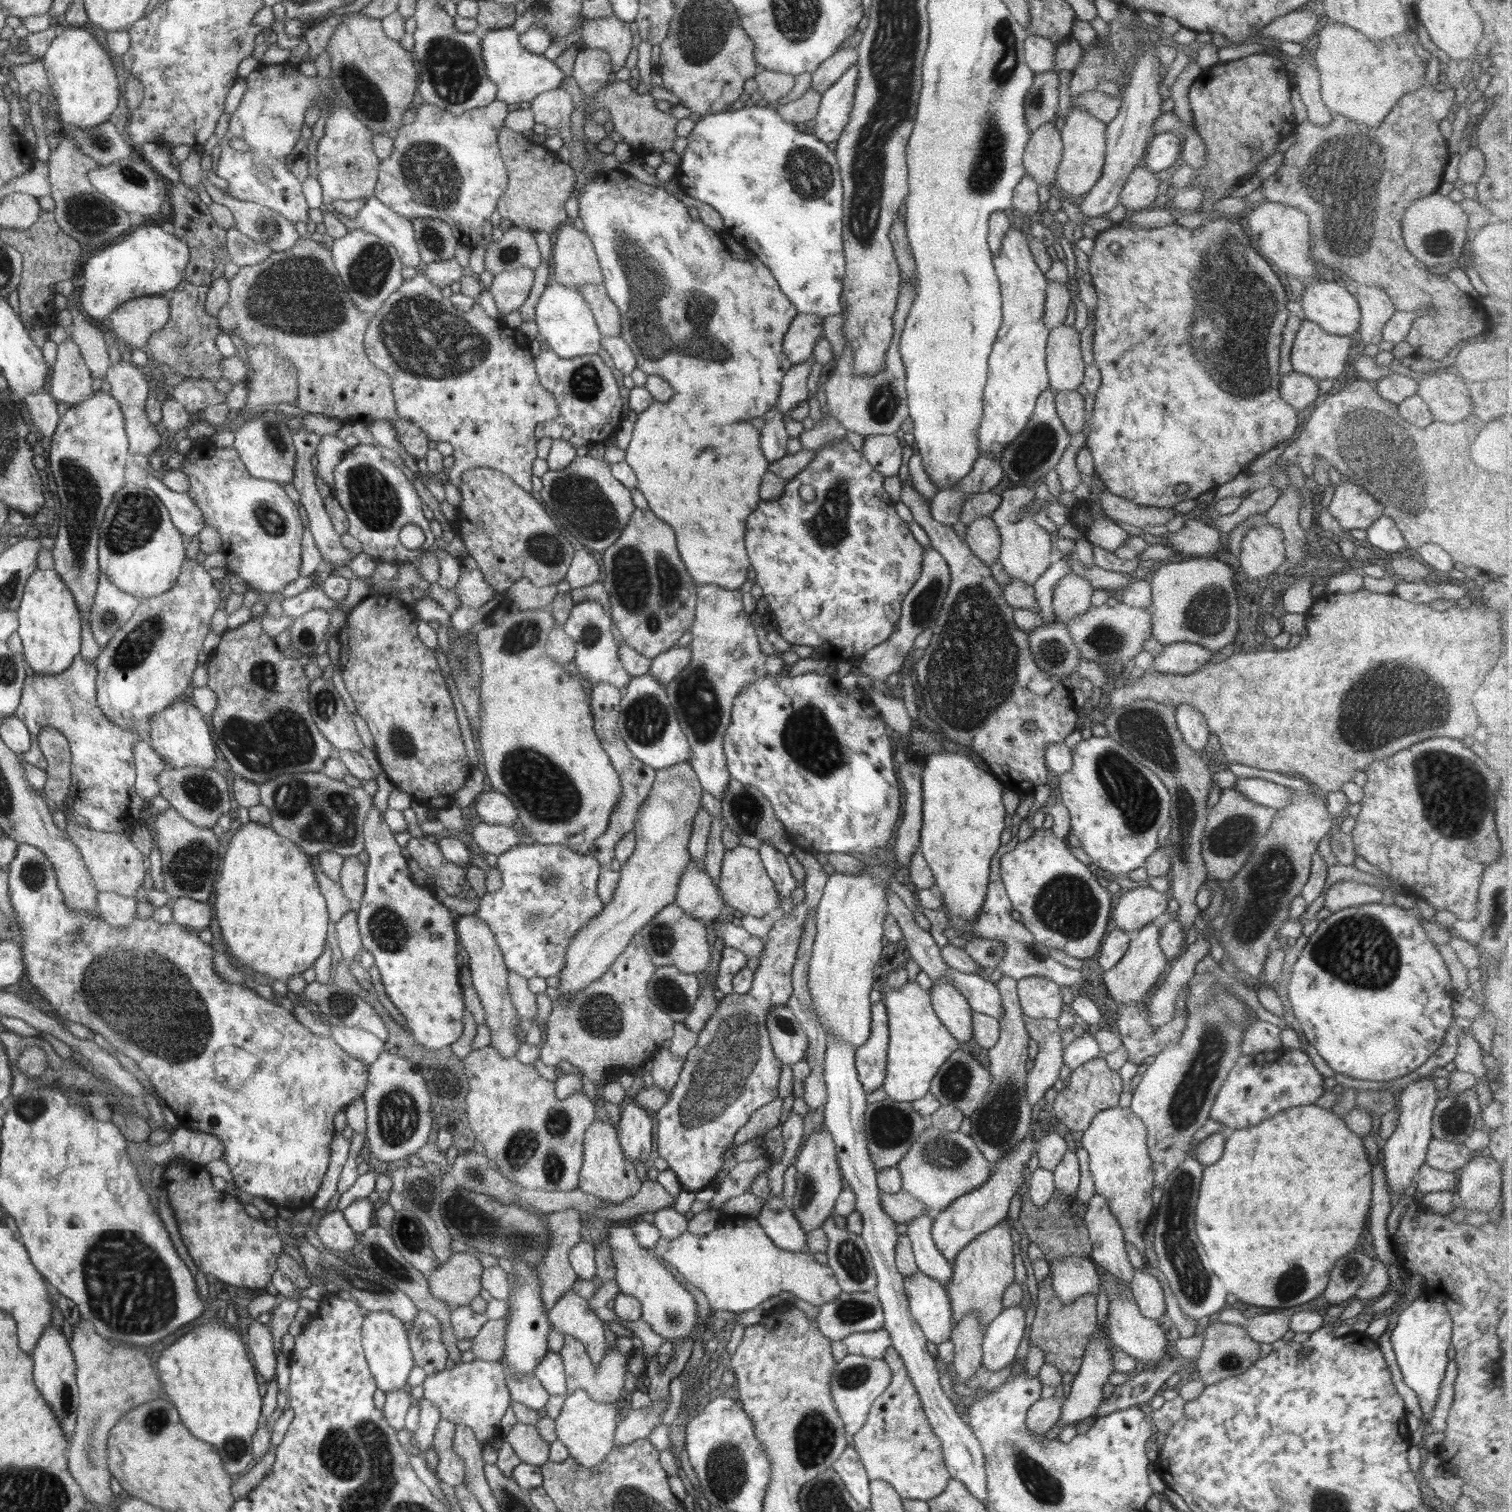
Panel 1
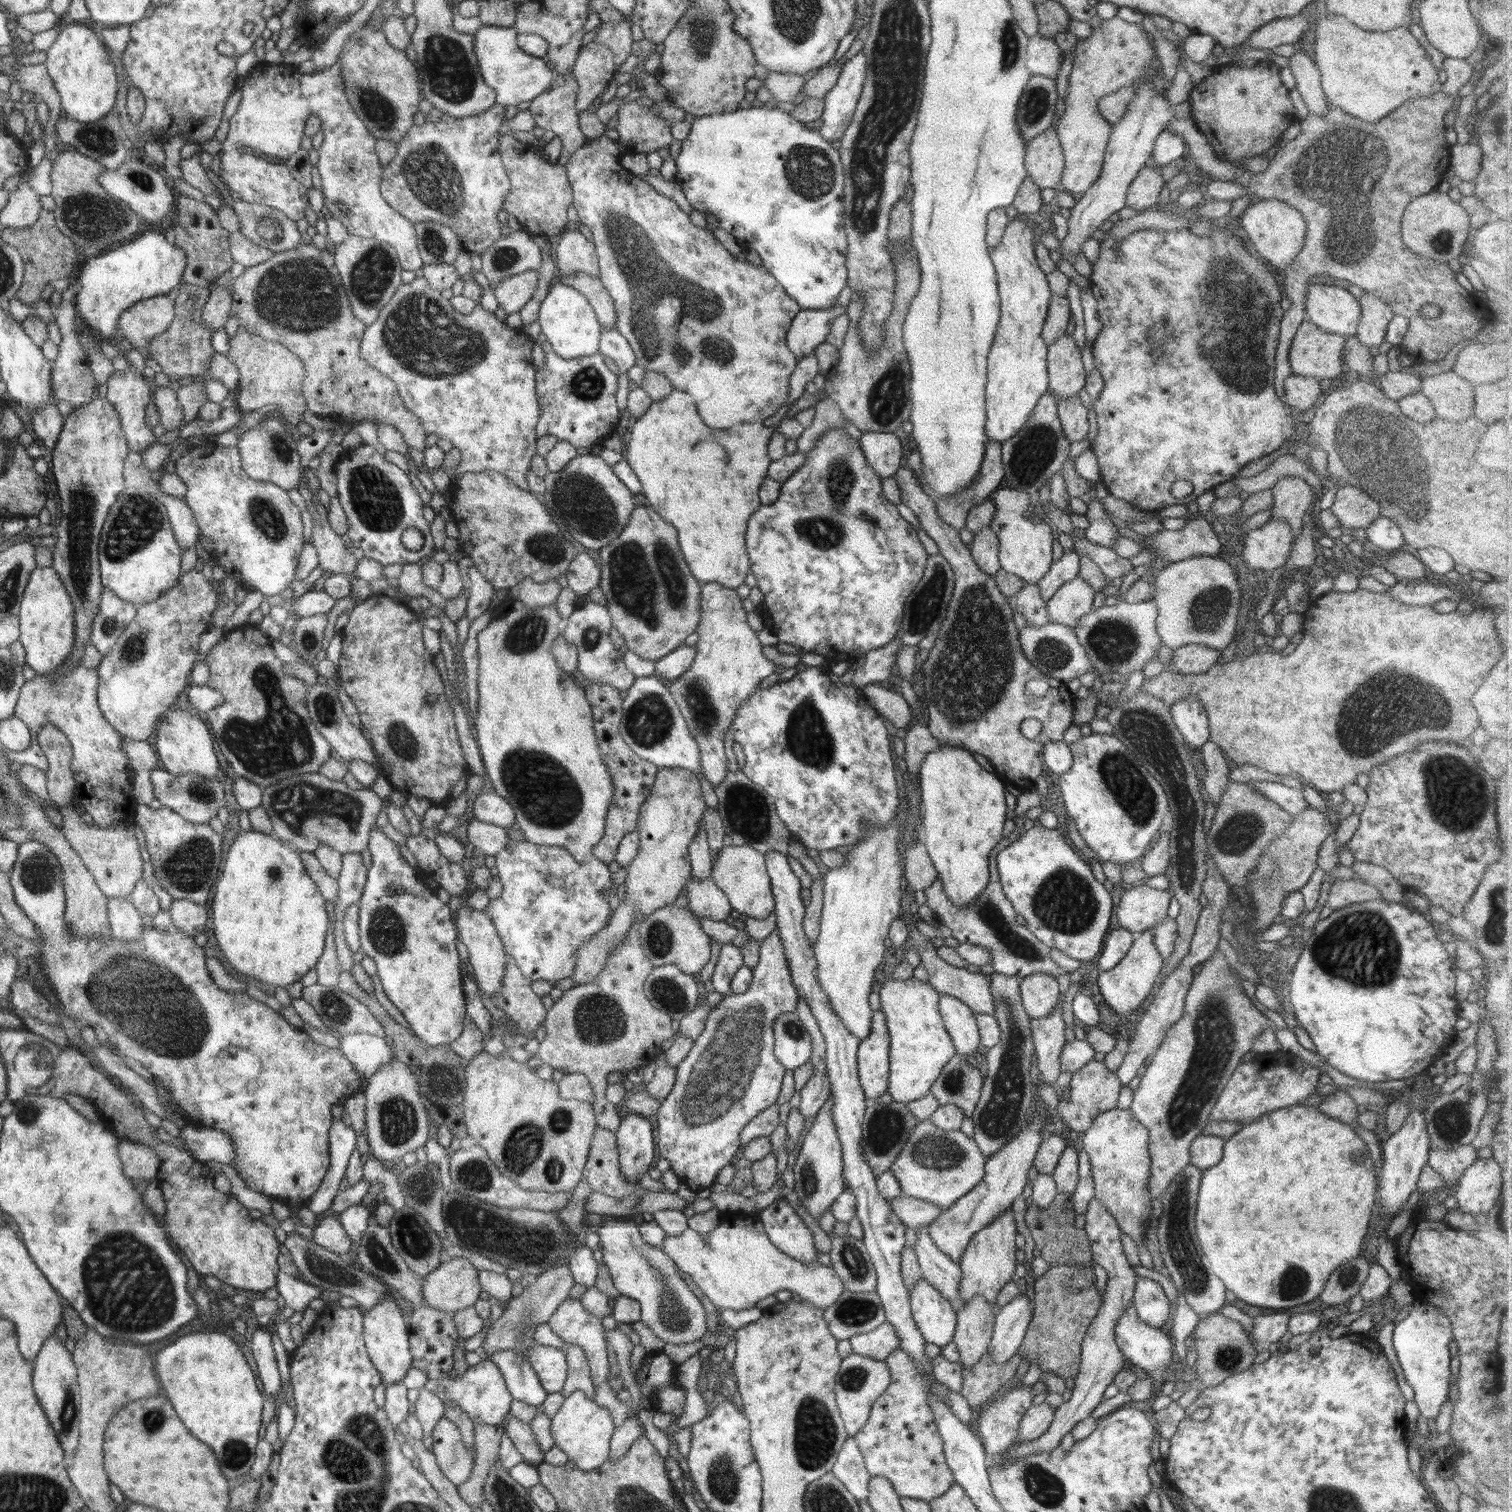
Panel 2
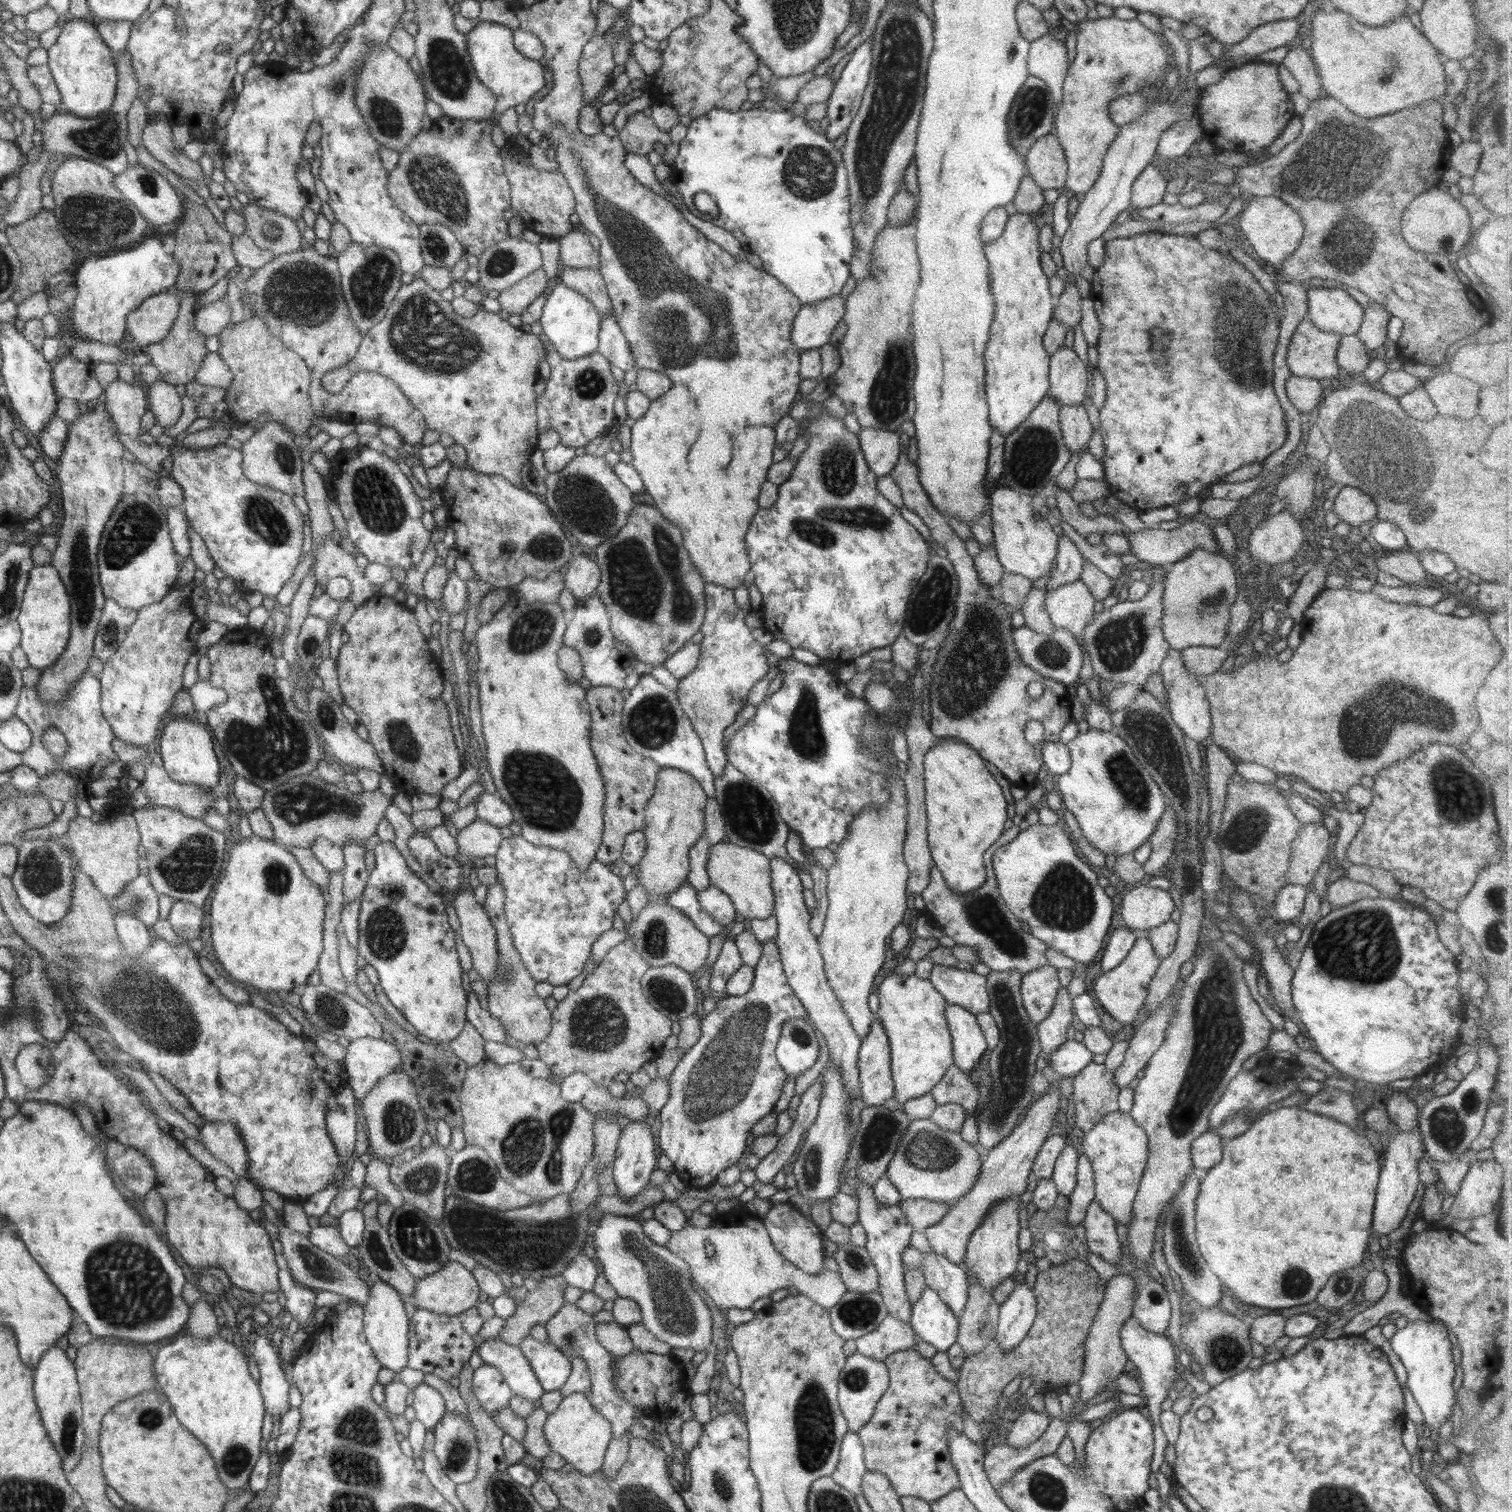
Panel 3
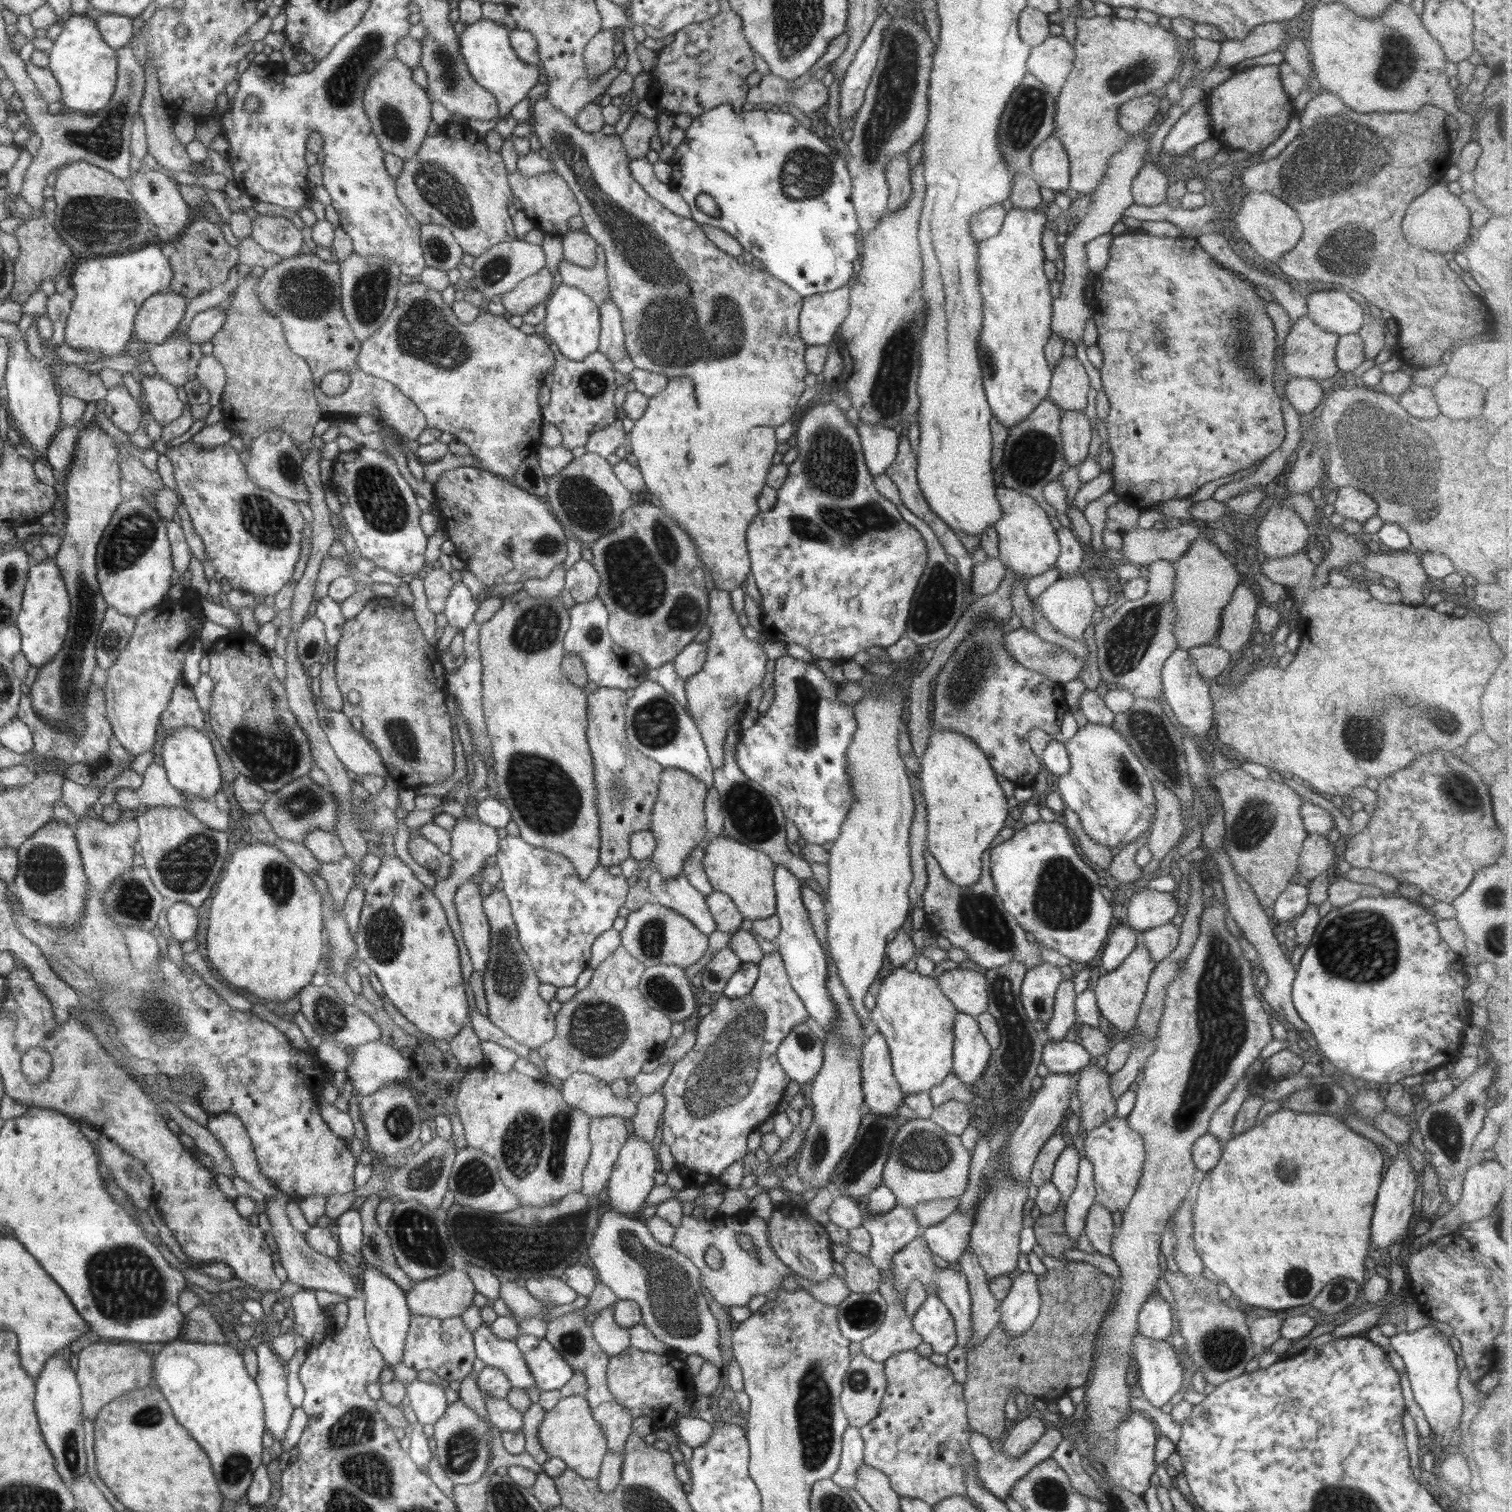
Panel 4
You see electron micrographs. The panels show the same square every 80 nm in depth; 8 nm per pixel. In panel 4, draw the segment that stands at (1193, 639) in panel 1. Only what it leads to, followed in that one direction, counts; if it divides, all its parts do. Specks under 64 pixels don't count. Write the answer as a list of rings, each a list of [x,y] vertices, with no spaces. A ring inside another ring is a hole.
[[[1207,538],[1194,540],[1188,550],[1174,562],[1174,568],[1174,638],[1178,649],[1188,651],[1194,646],[1212,645],[1220,631],[1222,612],[1230,602],[1242,575],[1236,569],[1233,559]]]

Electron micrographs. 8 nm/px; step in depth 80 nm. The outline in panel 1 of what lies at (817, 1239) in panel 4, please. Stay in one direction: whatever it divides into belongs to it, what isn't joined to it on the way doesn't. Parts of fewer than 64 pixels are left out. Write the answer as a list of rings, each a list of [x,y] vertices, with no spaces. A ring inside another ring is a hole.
[[[781,1196],[768,1198],[756,1220],[778,1248],[790,1252],[808,1251],[807,1234]]]

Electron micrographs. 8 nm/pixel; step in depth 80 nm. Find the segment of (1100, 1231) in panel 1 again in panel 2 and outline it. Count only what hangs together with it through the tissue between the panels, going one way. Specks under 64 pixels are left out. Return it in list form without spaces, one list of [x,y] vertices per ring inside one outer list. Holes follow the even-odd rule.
[[[1093,1198],[1088,1205],[1086,1216],[1085,1232],[1091,1248],[1093,1262],[1097,1262],[1108,1271],[1108,1282],[1103,1294],[1103,1301],[1088,1326],[1081,1344],[1081,1363],[1079,1374],[1075,1378],[1075,1385],[1071,1398],[1055,1409],[1055,1415],[1047,1431],[1033,1441],[1018,1442],[1009,1446],[1005,1452],[1007,1458],[1022,1458],[1037,1452],[1051,1452],[1060,1444],[1060,1440],[1071,1432],[1077,1422],[1088,1418],[1097,1409],[1096,1406],[1104,1399],[1104,1391],[1112,1384],[1114,1377],[1122,1371],[1125,1364],[1125,1356],[1118,1348],[1115,1341],[1115,1328],[1118,1319],[1125,1313],[1125,1310],[1133,1304],[1135,1293],[1135,1282],[1138,1275],[1128,1263],[1126,1255],[1122,1251],[1121,1231],[1117,1226],[1114,1217],[1106,1210],[1106,1207],[1096,1198]]]

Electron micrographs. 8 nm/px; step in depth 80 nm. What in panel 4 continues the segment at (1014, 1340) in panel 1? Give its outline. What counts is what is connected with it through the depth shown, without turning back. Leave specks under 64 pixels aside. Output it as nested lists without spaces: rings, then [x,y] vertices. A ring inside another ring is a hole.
[[[1032,1271],[1012,1275],[1010,1290],[1000,1307],[1001,1323],[1009,1337],[1024,1335],[1039,1315],[1041,1296],[1037,1277]]]

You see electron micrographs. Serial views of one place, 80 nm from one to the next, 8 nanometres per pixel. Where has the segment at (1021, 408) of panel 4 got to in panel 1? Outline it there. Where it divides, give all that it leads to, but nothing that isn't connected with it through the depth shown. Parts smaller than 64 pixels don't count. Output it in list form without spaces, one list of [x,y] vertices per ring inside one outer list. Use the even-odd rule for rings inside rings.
[[[1010,227],[1003,236],[1000,252],[993,257],[995,274],[999,279],[1001,290],[1001,311],[1003,321],[993,342],[988,359],[988,372],[983,392],[982,420],[978,427],[979,452],[990,453],[995,459],[1001,457],[1001,452],[1020,434],[1021,430],[1030,421],[1035,410],[1035,404],[1041,392],[1049,387],[1047,375],[1046,347],[1050,330],[1044,324],[1046,279],[1045,274],[1035,264],[1028,244],[1029,233],[1027,229],[1021,231]]]

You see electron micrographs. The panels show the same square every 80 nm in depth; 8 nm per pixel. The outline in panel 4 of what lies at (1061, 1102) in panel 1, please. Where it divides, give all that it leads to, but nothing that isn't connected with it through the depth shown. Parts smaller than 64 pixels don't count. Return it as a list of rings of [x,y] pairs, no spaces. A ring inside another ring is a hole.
[[[1095,1064],[1078,1074],[1075,1089],[1081,1103],[1080,1123],[1084,1134],[1114,1118],[1117,1100],[1110,1091],[1108,1071]]]

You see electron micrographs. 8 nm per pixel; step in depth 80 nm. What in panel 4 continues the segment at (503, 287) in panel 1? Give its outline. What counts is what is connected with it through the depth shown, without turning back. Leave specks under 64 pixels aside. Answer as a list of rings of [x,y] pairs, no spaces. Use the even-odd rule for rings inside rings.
[[[545,267],[533,276],[520,281],[514,290],[502,295],[502,304],[511,316],[524,316],[534,306],[545,302],[552,292],[554,274]]]

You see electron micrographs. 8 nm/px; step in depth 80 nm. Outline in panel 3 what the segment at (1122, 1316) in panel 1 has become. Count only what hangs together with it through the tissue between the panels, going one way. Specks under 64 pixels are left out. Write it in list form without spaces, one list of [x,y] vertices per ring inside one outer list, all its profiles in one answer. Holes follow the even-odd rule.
[[[1133,1316],[1123,1324],[1119,1337],[1121,1338],[1121,1347],[1124,1349],[1126,1356],[1132,1360],[1132,1364],[1134,1364],[1138,1372],[1140,1372],[1140,1395],[1146,1397],[1146,1412],[1150,1421],[1153,1423],[1154,1450],[1152,1453],[1152,1462],[1150,1462],[1150,1471],[1156,1473],[1164,1461],[1165,1449],[1169,1443],[1160,1426],[1160,1413],[1162,1412],[1160,1404],[1166,1400],[1168,1391],[1173,1388],[1176,1380],[1175,1367],[1178,1359],[1176,1352],[1174,1352],[1176,1345],[1168,1338],[1167,1334],[1154,1334],[1142,1328],[1142,1325]]]

